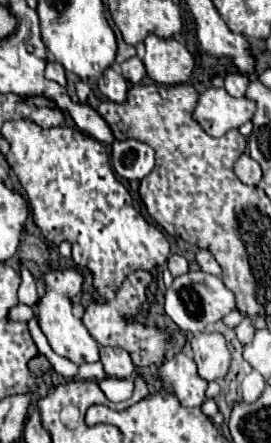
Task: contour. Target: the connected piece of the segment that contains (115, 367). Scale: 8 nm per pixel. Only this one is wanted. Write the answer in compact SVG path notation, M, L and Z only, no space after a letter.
M100 348L100 362L110 378L130 378L136 372L136 366L130 360L130 354L122 348Z

